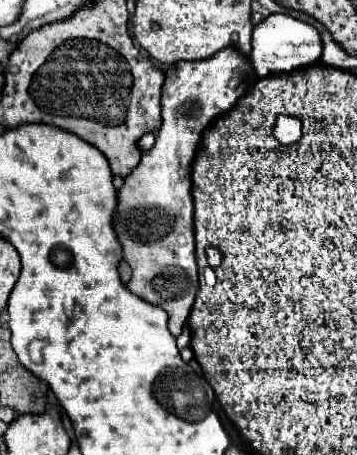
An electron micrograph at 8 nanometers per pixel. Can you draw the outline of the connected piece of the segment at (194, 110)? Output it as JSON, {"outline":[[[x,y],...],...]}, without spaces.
{"outline":[[[233,46],[219,50],[215,56],[199,62],[177,62],[165,72],[163,98],[161,98],[161,118],[163,124],[157,130],[157,140],[151,150],[147,150],[139,166],[125,178],[119,190],[119,204],[113,216],[113,226],[117,238],[123,246],[123,258],[133,268],[129,290],[145,302],[163,308],[169,314],[169,330],[177,338],[183,332],[195,296],[199,292],[197,262],[195,262],[195,228],[193,228],[193,196],[191,196],[191,164],[201,142],[203,130],[221,114],[229,112],[239,98],[247,94],[247,74],[249,90],[259,80],[251,62]]]}

